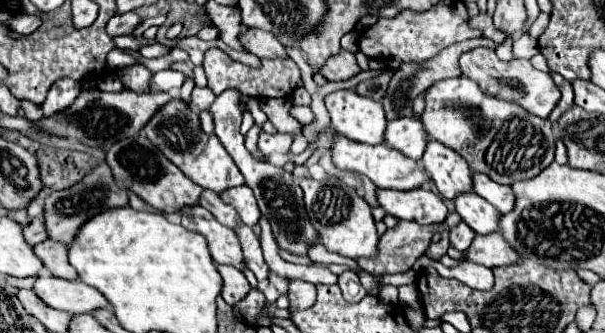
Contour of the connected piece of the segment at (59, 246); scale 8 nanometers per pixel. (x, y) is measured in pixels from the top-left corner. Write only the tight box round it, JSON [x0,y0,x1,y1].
[33,239,77,281]

